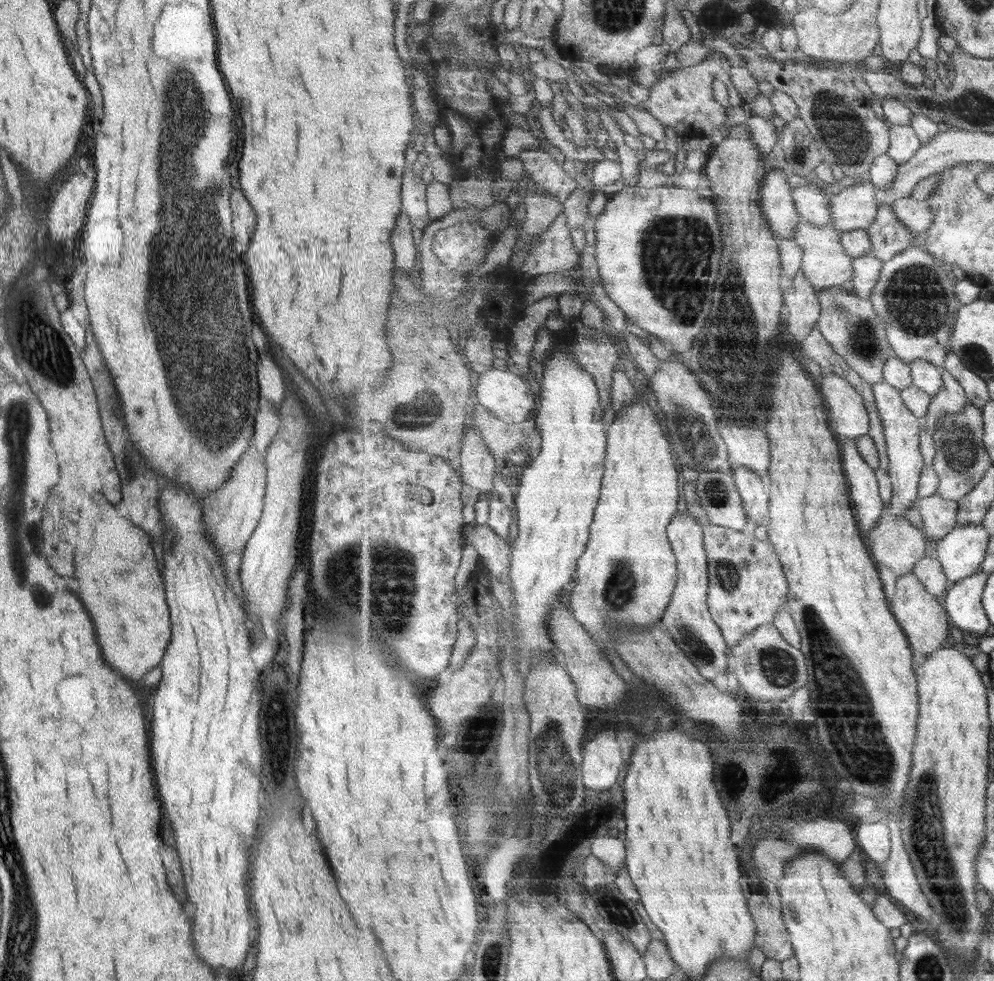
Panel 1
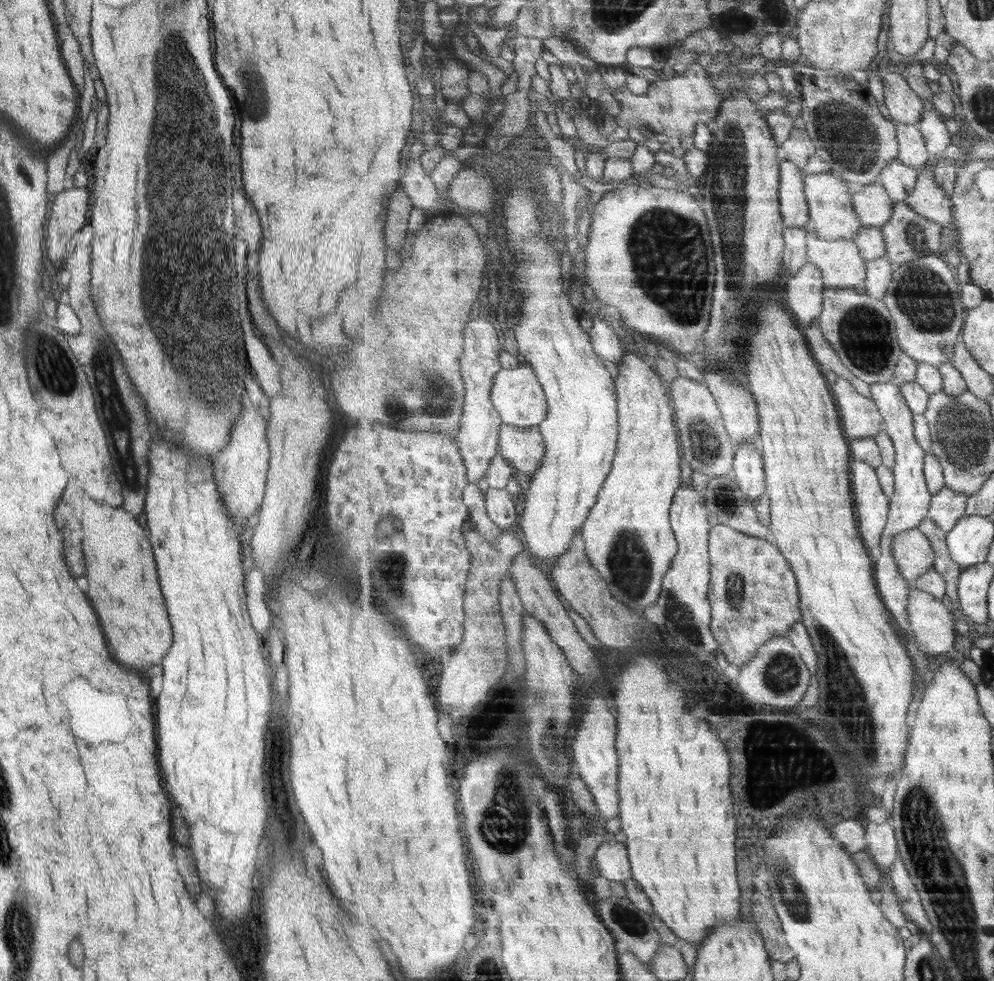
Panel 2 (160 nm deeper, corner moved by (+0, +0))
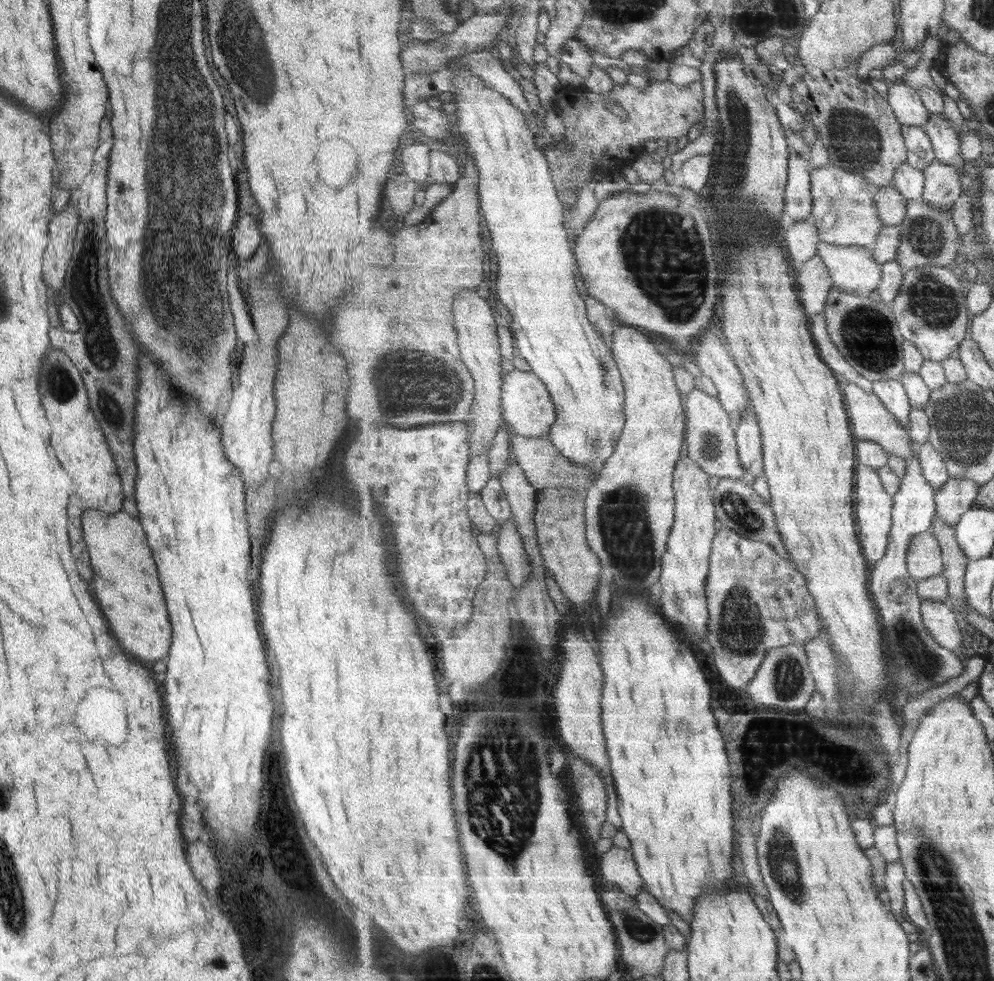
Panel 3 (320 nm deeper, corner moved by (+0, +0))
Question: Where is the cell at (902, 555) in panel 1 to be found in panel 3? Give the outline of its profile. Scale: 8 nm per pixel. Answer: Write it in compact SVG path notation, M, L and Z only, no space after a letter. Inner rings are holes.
M931 530L912 538L908 556L911 578L921 581L944 572L942 547Z

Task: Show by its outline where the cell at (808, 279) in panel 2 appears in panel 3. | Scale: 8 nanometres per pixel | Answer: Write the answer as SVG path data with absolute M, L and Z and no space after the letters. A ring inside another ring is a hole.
M815 255L797 269L799 282L799 298L803 299L803 308L809 318L822 314L826 310L830 290L834 287L834 278L827 268L826 262Z

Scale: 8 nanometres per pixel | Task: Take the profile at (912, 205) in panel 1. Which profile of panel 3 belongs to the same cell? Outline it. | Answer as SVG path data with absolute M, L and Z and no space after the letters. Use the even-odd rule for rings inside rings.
M935 160L925 170L926 185L922 196L933 209L951 211L955 200L961 196L961 180L954 166Z

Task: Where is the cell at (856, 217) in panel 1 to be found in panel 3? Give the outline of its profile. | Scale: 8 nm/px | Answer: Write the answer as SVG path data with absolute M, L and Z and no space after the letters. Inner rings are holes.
M895 186L875 189L875 200L882 218L887 226L899 226L907 218L908 200Z

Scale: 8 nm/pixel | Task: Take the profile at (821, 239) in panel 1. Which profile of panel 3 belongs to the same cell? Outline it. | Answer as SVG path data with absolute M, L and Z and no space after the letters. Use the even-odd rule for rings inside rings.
M821 241L817 255L826 262L837 289L863 297L878 290L882 267L867 247L837 246Z

